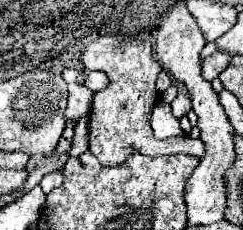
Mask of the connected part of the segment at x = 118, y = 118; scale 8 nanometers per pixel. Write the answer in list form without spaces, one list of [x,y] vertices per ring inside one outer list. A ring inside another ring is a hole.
[[[104,36],[92,40],[82,52],[82,62],[88,70],[102,70],[108,74],[108,88],[94,94],[90,112],[88,150],[98,158],[100,164],[114,167],[122,164],[132,152],[148,156],[192,154],[202,158],[206,148],[202,142],[188,136],[176,136],[168,140],[156,140],[150,128],[150,116],[160,100],[156,90],[156,78],[162,66],[152,56],[150,36]]]

